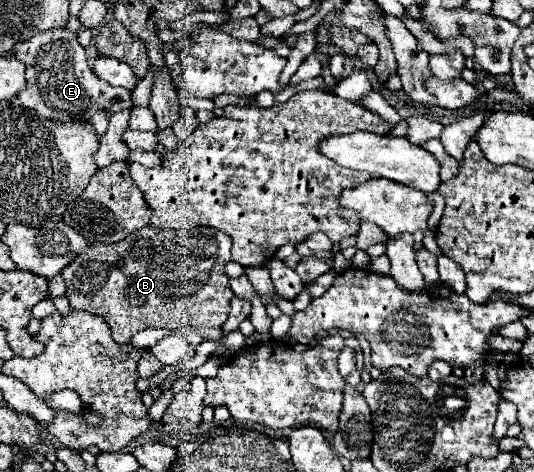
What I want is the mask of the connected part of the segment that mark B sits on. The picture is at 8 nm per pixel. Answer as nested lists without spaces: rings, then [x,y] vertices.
[[[141,228],[117,244],[93,244],[81,252],[61,276],[67,286],[67,300],[75,310],[93,312],[105,318],[113,332],[113,340],[119,344],[131,342],[131,338],[145,328],[183,328],[193,326],[201,330],[204,340],[222,338],[221,324],[231,312],[233,290],[225,274],[225,264],[231,260],[231,240],[225,232],[215,228],[191,228],[191,230],[157,230]]]

